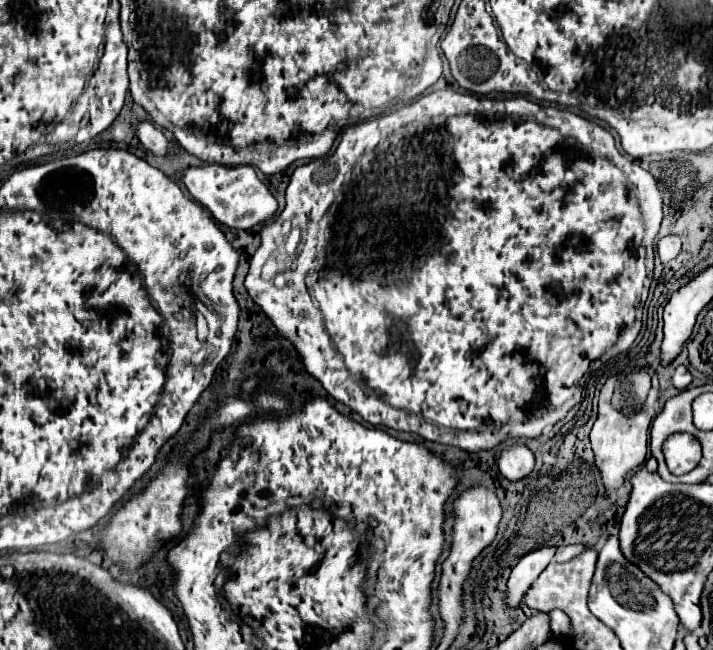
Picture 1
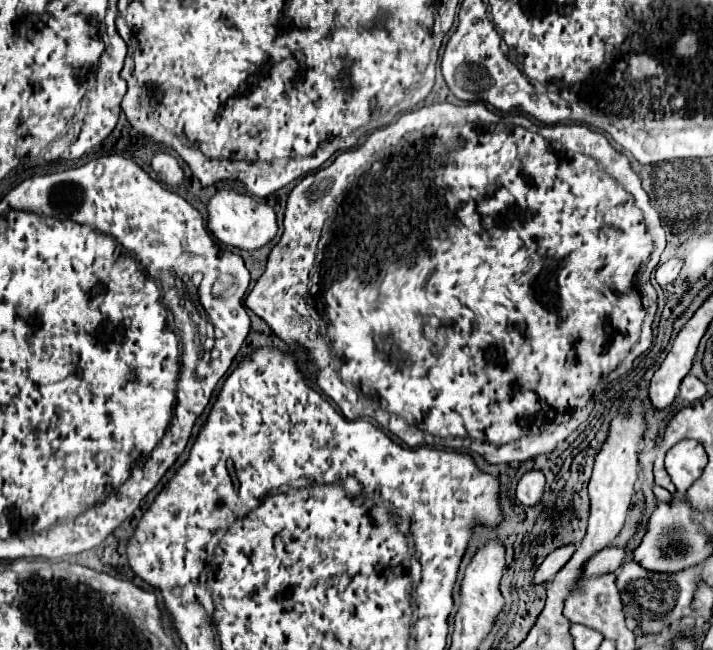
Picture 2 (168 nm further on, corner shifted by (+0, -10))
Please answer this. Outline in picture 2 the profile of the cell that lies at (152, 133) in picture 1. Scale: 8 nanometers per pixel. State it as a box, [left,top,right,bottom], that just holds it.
[151,152,185,186]

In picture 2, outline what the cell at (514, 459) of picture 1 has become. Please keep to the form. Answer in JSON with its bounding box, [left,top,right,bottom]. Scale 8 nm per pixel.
[517,470,545,506]

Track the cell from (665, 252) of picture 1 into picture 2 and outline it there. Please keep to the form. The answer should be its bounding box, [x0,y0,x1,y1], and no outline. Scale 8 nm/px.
[655,258,683,286]

